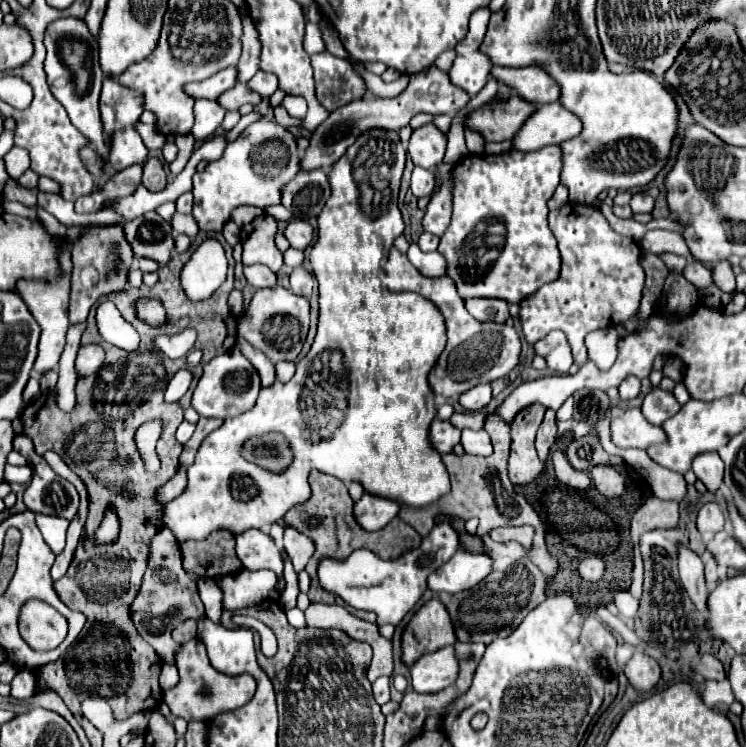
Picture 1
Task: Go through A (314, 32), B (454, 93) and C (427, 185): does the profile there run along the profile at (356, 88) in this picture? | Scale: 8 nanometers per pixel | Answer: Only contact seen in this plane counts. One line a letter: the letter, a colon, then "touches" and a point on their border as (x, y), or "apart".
A: touches (318, 52)
B: touches (349, 103)
C: apart

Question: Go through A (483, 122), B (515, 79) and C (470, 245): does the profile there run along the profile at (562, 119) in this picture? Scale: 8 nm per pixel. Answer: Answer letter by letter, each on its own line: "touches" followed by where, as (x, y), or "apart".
A: touches (524, 124)
B: touches (547, 103)
C: touches (536, 149)

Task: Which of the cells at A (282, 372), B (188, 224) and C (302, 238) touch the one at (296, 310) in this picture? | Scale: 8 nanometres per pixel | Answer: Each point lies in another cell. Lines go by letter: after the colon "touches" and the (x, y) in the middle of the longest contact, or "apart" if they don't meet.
A: touches (284, 360)
B: apart
C: apart

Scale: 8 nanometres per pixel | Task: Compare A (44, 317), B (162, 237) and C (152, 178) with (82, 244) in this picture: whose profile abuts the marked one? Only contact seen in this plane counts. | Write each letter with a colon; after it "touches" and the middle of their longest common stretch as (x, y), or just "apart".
A: touches (70, 287)
B: touches (128, 241)
C: apart

